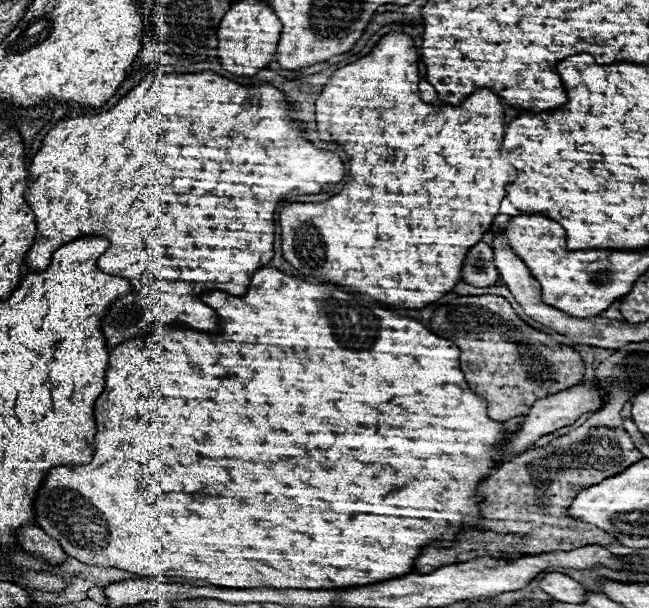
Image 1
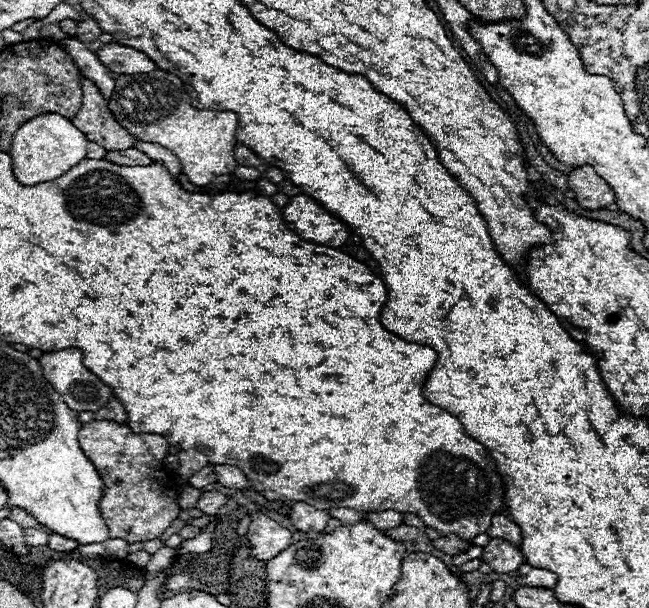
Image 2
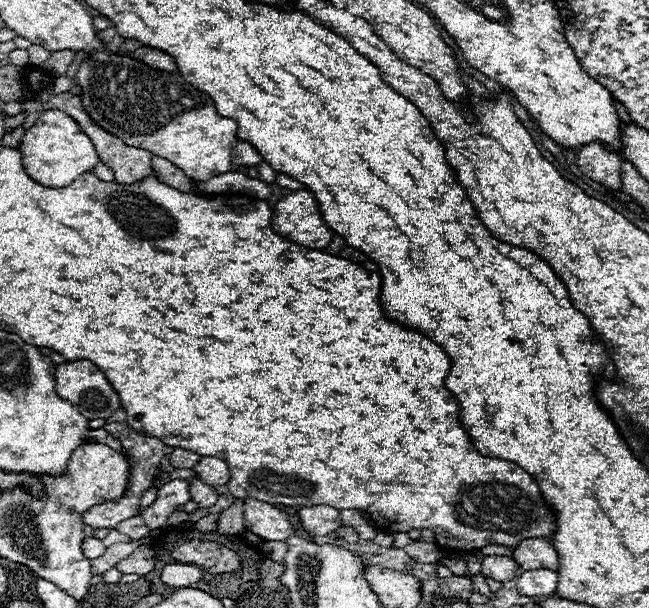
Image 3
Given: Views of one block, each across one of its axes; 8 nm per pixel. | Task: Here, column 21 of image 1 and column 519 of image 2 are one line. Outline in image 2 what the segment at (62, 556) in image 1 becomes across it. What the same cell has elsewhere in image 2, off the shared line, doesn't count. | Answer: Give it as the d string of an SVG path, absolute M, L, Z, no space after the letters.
M494 514L494 520L492 520L492 526L490 526L490 532L486 532L490 538L498 536L498 538L504 538L508 540L510 544L518 546L522 544L522 534L520 534L520 528L510 520L506 518L504 514Z

